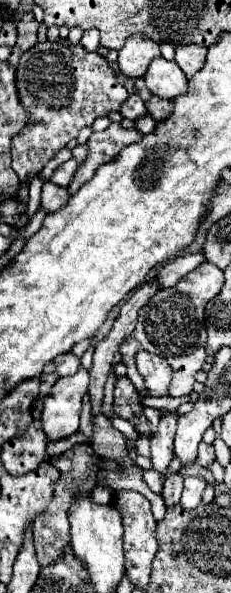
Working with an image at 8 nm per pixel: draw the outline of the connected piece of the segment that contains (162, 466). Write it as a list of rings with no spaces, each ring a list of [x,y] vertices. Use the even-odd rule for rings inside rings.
[[[166,415],[160,419],[158,433],[152,437],[150,461],[154,469],[162,475],[162,479],[170,475],[168,465],[174,457],[174,429],[176,429],[176,415]]]

